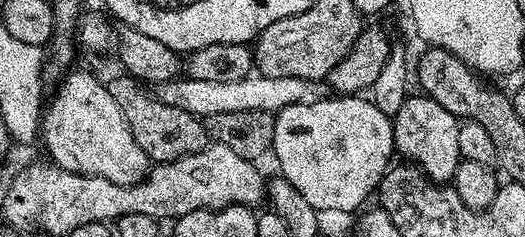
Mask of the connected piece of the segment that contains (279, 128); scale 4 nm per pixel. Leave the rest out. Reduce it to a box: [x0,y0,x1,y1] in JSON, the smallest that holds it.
[272,95,395,212]

